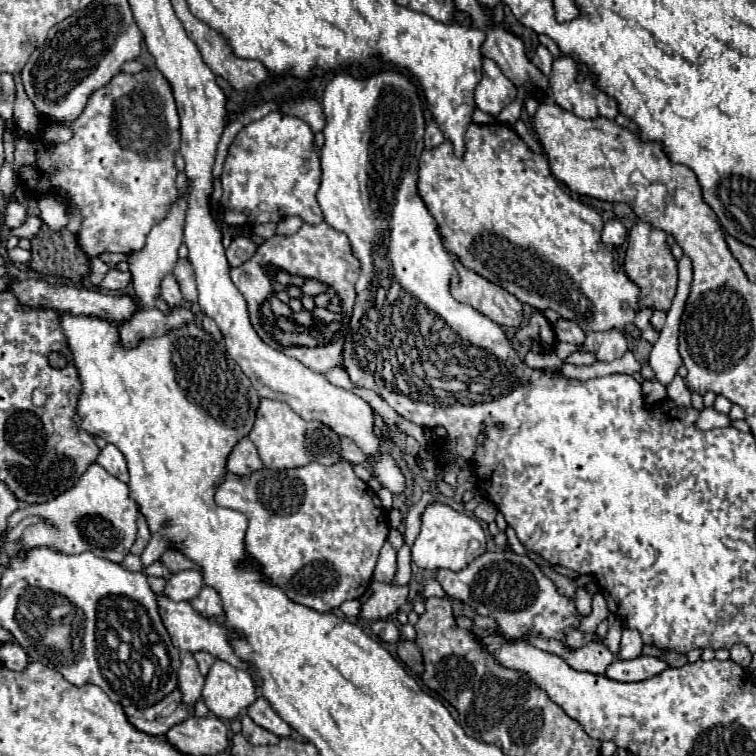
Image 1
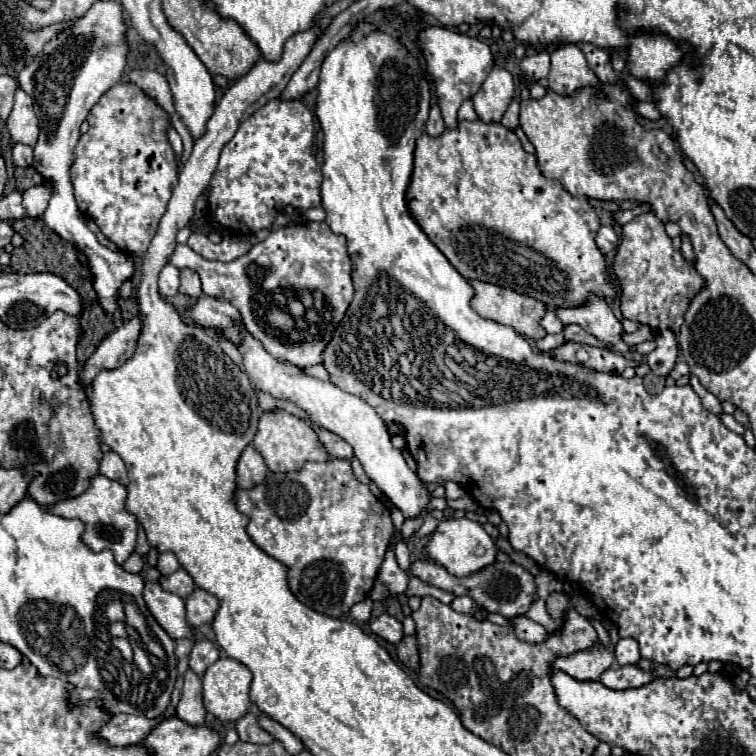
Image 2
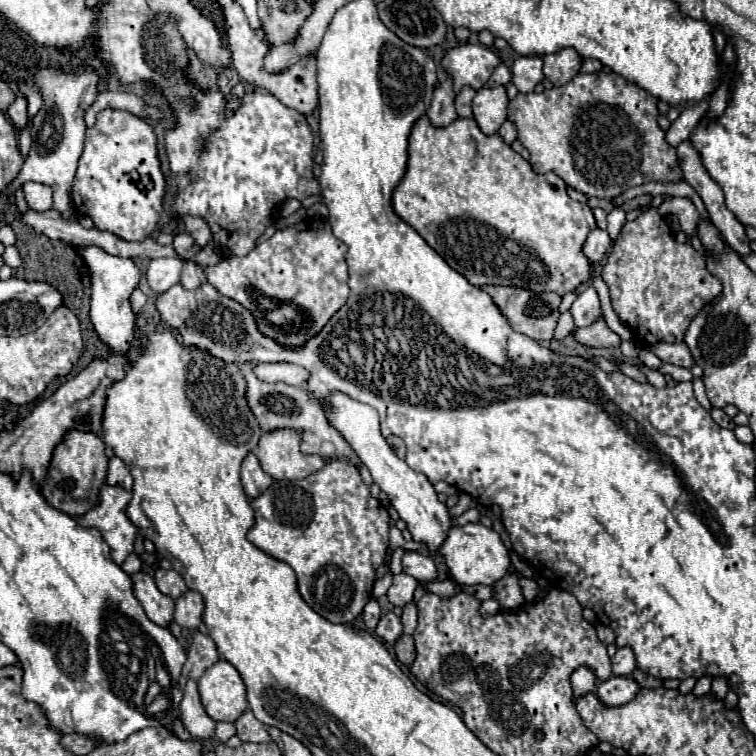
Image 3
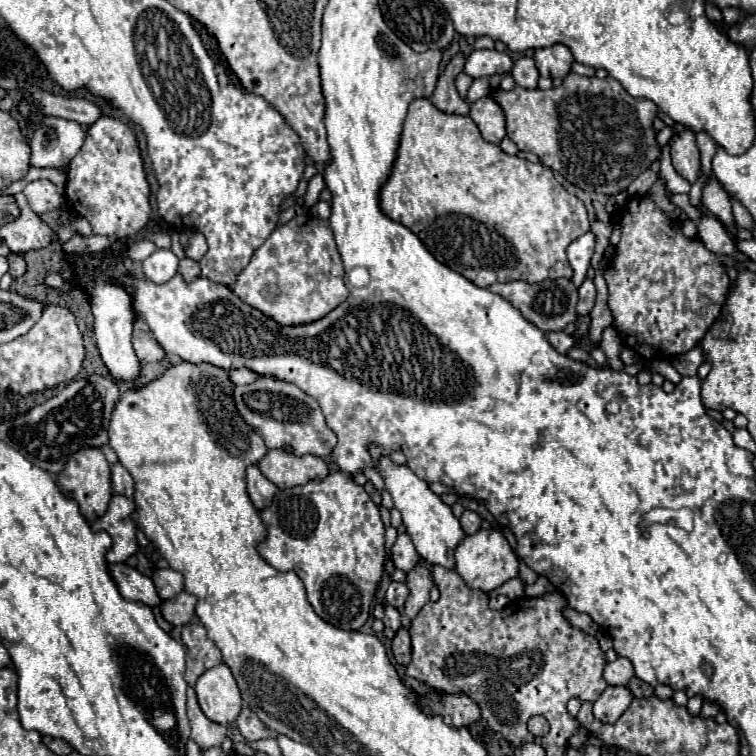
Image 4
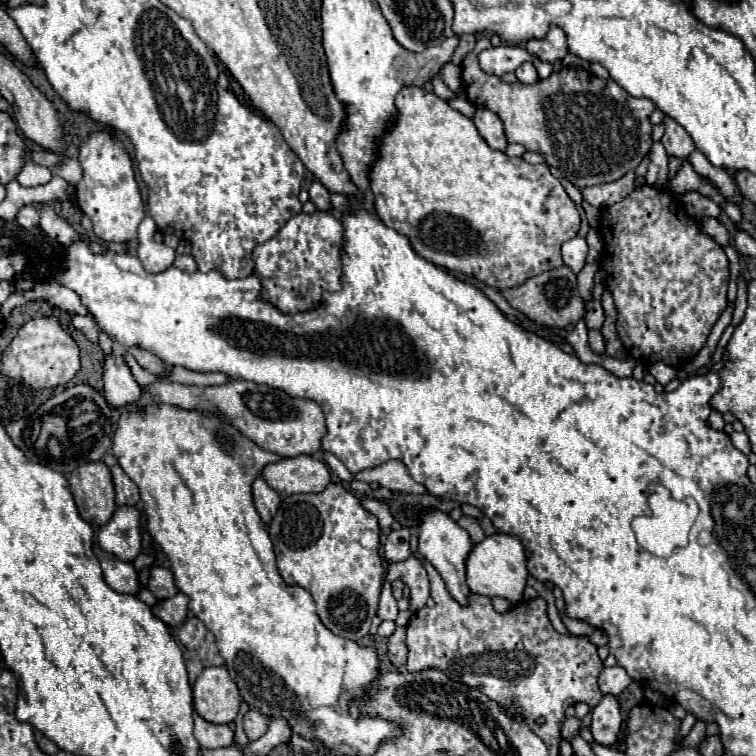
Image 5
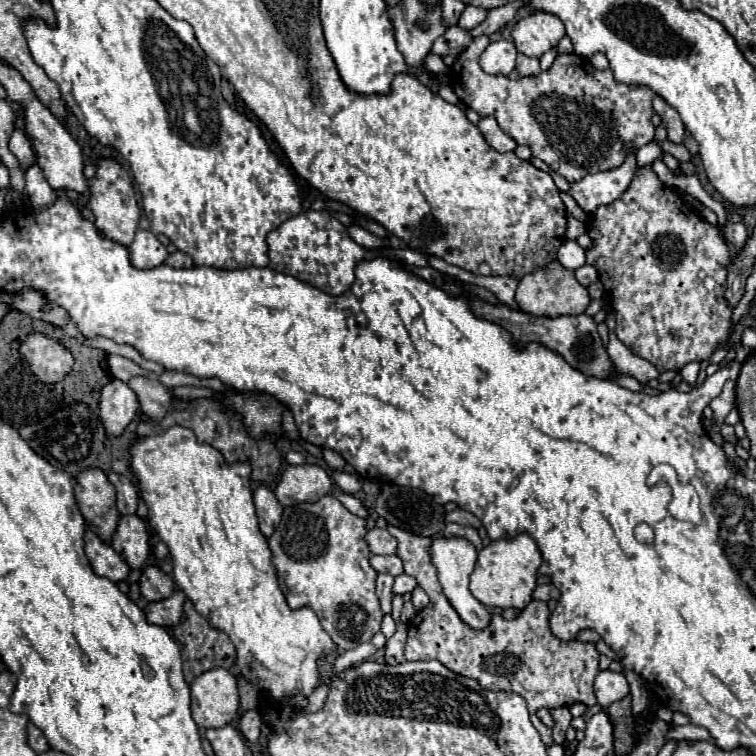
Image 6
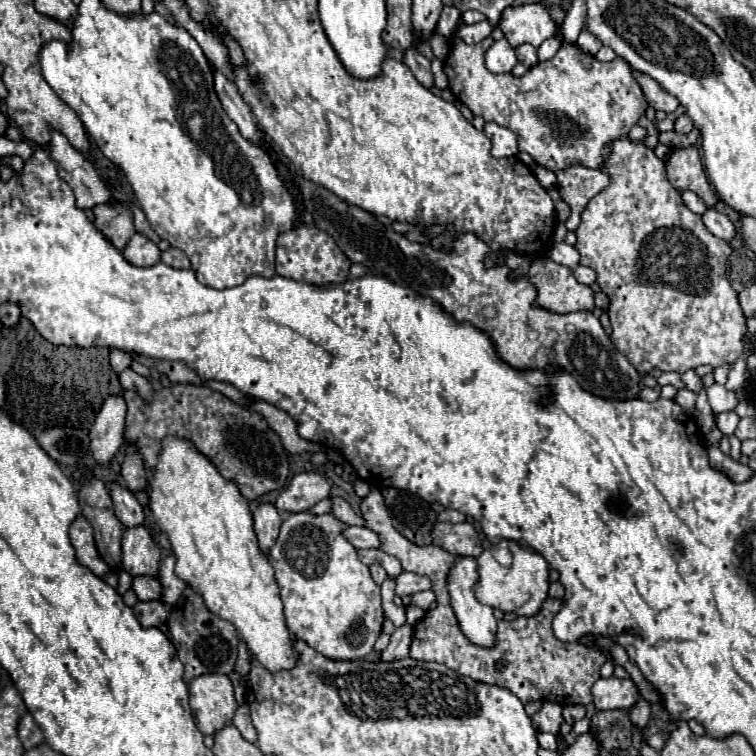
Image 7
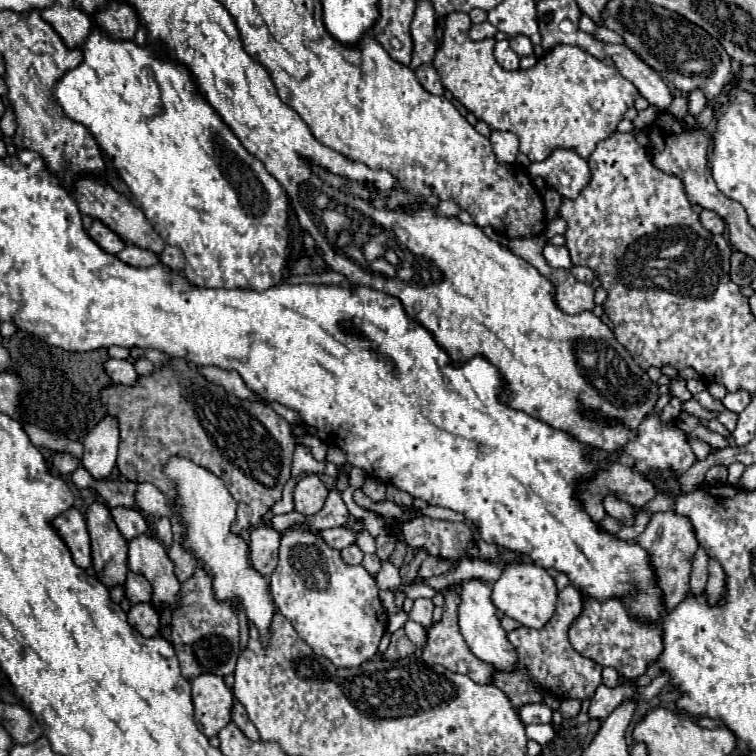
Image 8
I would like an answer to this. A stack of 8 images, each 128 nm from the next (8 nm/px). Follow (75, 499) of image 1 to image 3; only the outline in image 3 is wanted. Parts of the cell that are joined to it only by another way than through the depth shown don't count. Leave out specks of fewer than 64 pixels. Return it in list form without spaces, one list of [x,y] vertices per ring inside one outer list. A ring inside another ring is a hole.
[[[102,486],[100,504],[80,518],[84,526],[98,528],[112,548],[112,560],[122,564],[126,556],[134,550],[136,526],[126,516],[126,506],[132,494],[120,486]]]

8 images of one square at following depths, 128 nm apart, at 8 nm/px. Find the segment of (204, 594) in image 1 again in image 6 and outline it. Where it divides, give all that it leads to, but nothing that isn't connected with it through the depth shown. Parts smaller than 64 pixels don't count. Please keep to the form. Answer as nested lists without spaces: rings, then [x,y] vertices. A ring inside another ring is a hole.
[[[176,590],[170,598],[166,600],[158,600],[158,602],[150,602],[144,608],[146,620],[150,624],[158,624],[158,626],[174,626],[178,624],[180,616],[182,616],[182,604],[184,604],[184,592]]]

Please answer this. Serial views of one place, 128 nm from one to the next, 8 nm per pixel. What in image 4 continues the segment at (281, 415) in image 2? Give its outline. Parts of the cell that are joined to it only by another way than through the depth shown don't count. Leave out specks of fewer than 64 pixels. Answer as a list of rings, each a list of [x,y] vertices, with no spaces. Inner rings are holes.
[[[270,450],[258,464],[260,472],[278,488],[302,486],[310,480],[324,480],[328,466],[318,456],[290,456],[286,450]]]

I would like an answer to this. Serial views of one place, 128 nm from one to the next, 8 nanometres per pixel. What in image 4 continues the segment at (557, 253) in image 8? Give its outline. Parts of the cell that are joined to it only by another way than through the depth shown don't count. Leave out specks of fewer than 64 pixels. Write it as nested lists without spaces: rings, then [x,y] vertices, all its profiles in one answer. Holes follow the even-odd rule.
[[[586,232],[584,236],[576,238],[576,240],[568,246],[568,250],[566,250],[568,262],[570,262],[572,270],[574,270],[572,282],[574,282],[576,286],[580,286],[582,280],[586,278],[586,270],[588,270],[588,266],[590,266],[590,258],[592,258],[592,252],[594,252],[594,244],[596,244],[594,234],[592,234],[592,232]]]

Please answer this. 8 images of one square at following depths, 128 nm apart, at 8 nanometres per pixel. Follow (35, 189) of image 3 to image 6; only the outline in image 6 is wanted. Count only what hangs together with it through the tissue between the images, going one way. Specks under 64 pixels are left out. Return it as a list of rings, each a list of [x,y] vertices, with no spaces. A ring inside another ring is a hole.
[[[14,130],[12,138],[10,138],[10,152],[18,158],[20,166],[26,170],[30,164],[36,162],[36,156],[32,152],[32,146],[30,146],[30,140],[26,138],[26,134],[22,130]]]

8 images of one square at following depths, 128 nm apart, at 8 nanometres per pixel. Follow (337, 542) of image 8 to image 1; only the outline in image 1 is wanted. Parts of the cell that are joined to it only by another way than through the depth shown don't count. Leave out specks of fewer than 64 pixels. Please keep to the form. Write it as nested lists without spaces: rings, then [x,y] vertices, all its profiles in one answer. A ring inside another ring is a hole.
[[[512,550],[486,552],[460,572],[438,570],[436,580],[450,598],[464,602],[482,616],[494,618],[500,632],[512,640],[524,636],[526,630],[534,630],[544,638],[564,640],[564,630],[568,626],[578,626],[580,614],[574,608],[574,600],[560,596],[554,582],[546,578],[532,560],[518,556]]]

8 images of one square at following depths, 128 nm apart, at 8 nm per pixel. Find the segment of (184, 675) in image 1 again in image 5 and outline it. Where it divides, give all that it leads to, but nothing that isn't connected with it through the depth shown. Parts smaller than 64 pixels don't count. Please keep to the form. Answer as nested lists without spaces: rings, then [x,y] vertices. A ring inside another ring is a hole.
[[[194,714],[194,738],[204,748],[222,748],[234,744],[234,732],[230,730],[230,726],[210,724],[198,714]]]

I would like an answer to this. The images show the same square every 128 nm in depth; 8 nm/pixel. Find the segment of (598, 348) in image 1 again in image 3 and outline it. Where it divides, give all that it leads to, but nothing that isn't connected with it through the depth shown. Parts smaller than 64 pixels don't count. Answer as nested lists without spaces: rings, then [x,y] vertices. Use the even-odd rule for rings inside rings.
[[[588,286],[584,292],[578,294],[576,302],[572,304],[570,308],[570,314],[574,316],[574,322],[576,326],[590,326],[600,314],[600,300],[598,300],[598,294],[594,290],[594,286]]]

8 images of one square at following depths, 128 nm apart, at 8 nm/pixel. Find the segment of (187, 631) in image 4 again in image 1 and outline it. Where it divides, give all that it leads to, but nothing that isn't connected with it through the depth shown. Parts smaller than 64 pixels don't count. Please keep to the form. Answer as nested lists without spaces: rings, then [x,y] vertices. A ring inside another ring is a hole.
[[[194,652],[194,660],[196,660],[198,666],[200,666],[200,674],[206,676],[208,670],[210,670],[210,666],[214,664],[216,658],[214,658],[212,654],[208,654],[208,652]]]

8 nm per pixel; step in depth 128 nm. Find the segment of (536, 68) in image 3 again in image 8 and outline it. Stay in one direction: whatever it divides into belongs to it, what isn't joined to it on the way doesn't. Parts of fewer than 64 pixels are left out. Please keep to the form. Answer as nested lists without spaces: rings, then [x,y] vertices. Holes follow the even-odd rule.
[[[514,36],[510,38],[510,46],[518,56],[528,56],[532,54],[532,42],[528,36]]]

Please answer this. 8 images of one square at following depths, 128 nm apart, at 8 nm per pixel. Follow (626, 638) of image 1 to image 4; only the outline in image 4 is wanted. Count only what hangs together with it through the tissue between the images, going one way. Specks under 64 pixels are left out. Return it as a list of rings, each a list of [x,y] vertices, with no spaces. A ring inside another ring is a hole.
[[[616,658],[604,668],[604,680],[610,686],[626,686],[632,676],[634,676],[634,668],[626,658]]]

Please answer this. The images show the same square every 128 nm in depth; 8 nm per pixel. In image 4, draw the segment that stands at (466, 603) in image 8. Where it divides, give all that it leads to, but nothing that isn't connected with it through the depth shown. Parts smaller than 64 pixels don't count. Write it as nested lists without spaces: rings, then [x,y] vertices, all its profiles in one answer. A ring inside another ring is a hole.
[[[370,446],[370,454],[374,460],[378,460],[378,472],[382,474],[386,482],[386,490],[392,494],[394,506],[402,512],[402,522],[406,526],[406,532],[410,534],[416,552],[428,562],[428,564],[438,564],[442,568],[454,570],[454,552],[458,544],[466,538],[458,518],[452,514],[450,506],[446,506],[430,488],[424,480],[420,480],[408,466],[396,466],[390,458],[384,458],[378,446]]]

